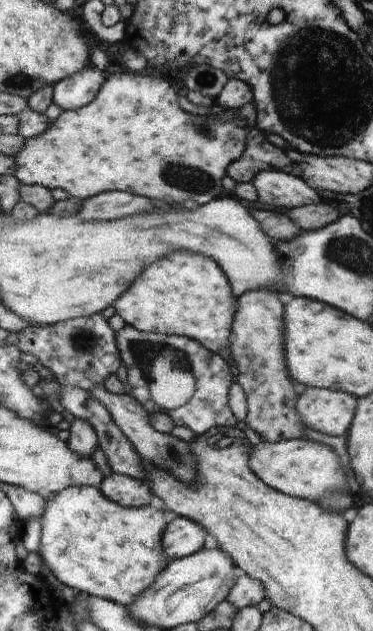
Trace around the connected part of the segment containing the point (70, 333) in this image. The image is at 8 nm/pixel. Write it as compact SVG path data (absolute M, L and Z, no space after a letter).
M100 313L50 326L29 324L17 332L17 339L19 341L16 346L21 352L33 355L47 369L51 369L54 379L62 387L77 387L91 391L95 389L95 385L103 384L109 375L115 374L122 362L115 341L115 332Z

